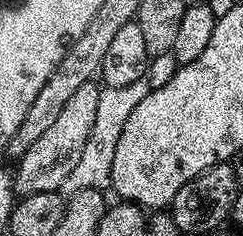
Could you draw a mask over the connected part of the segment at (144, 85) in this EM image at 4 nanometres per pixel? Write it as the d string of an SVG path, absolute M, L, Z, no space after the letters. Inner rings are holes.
M146 77L141 80L133 80L133 84L125 84L121 88L108 86L100 89L100 99L97 103L97 116L94 117L92 131L81 151L81 158L74 165L65 180L62 189L74 192L81 188L97 188L106 191L111 185L111 169L113 168L113 152L117 152L117 140L121 140L121 132L125 132L125 124L129 121L133 108L145 100L147 93L151 91L151 85Z

